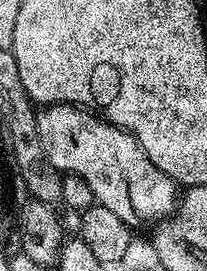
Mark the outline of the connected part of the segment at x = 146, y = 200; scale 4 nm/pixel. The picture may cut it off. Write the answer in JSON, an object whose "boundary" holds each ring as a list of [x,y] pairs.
{"boundary":[[[53,103],[38,112],[40,139],[45,153],[59,172],[76,175],[95,194],[94,202],[113,209],[121,221],[134,224],[135,219],[160,220],[176,210],[177,184],[170,179],[139,147],[127,131],[113,126],[90,109],[74,103]]]}

